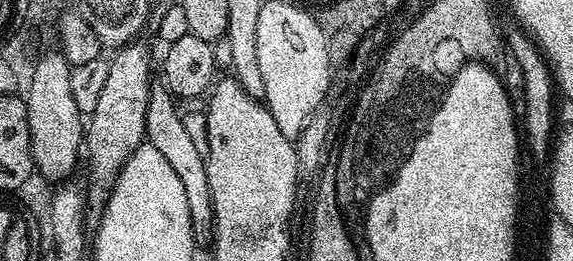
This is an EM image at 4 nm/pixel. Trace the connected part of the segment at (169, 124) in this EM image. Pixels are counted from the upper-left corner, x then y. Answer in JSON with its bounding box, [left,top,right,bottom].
[145,87,213,243]

